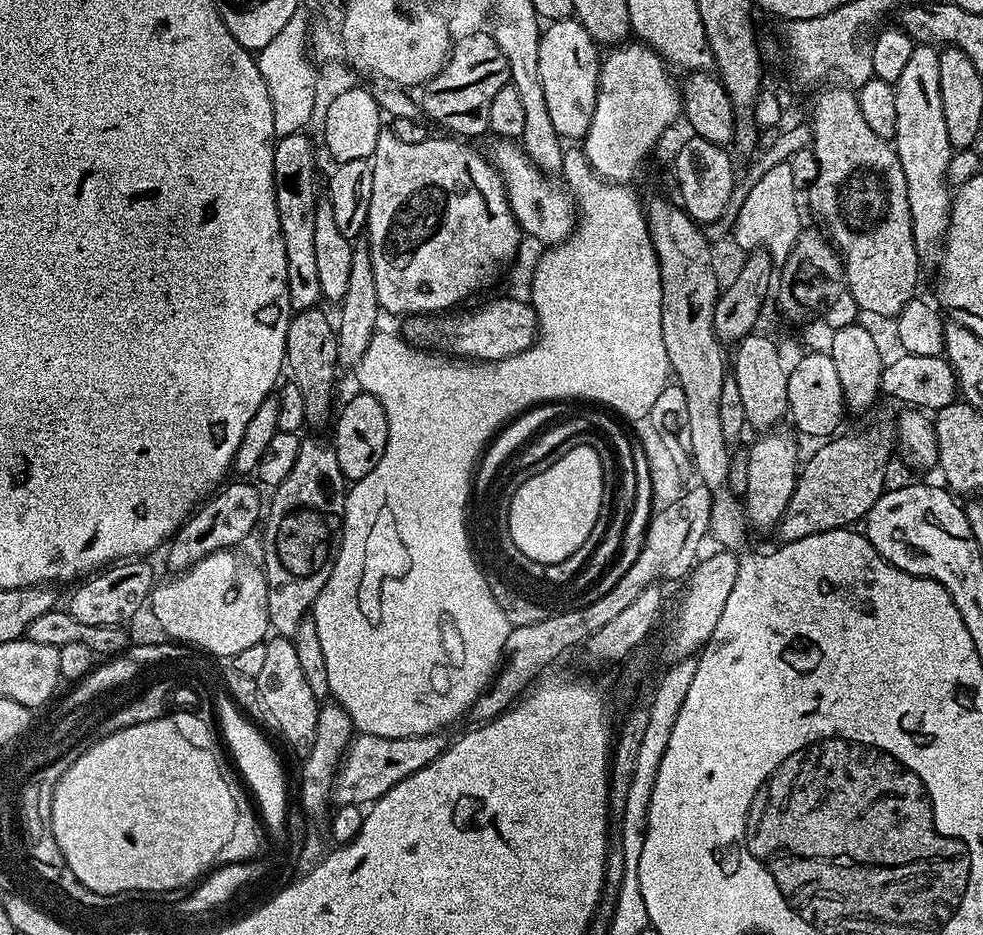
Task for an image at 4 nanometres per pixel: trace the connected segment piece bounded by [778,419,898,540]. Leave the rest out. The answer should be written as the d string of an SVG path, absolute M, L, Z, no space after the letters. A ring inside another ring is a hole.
M890 419L876 420L869 428L861 432L852 432L849 436L833 435L825 439L820 449L809 458L803 461L799 469L794 494L790 498L790 506L786 506L784 518L778 525L778 532L788 540L806 538L810 534L818 534L835 528L846 528L855 525L855 520L863 521L868 511L878 502L878 498L886 491L884 479L888 476L888 463L892 460L893 450L897 447L897 425Z

